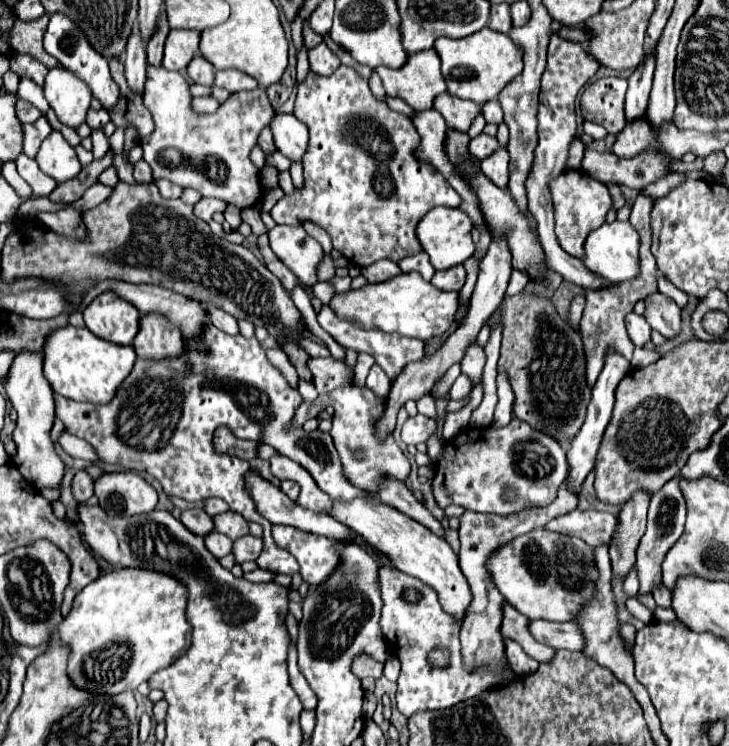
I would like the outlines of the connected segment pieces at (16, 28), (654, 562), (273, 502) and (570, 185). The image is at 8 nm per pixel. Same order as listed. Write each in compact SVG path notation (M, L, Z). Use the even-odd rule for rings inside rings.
M13 11L13 29L9 37L11 53L13 55L31 55L33 59L41 61L49 69L55 69L61 65L57 59L53 59L45 49L43 49L43 37L47 29L47 15L41 15L33 21L21 21L17 13Z
M679 477L671 479L669 485L665 485L663 489L659 489L657 493L651 495L649 515L647 515L647 531L641 537L641 543L637 549L637 575L639 575L639 585L641 585L639 595L653 593L653 589L657 587L657 581L661 581L661 563L663 563L667 551L675 545L675 541L683 533L685 501L683 501L683 495L681 495L677 483L679 483Z
M249 469L249 471L245 473L245 489L247 489L247 493L253 497L253 503L257 505L257 511L259 511L265 519L269 519L271 523L277 523L277 525L293 525L293 527L303 529L303 531L307 531L307 533L317 533L317 535L323 535L323 537L335 539L335 541L353 541L353 537L351 537L351 533L347 531L347 527L343 527L339 521L335 521L335 519L329 517L329 515L317 515L317 513L313 513L313 511L309 511L309 509L299 507L299 505L293 503L279 487L275 487L271 481L263 479L257 469Z
M567 169L561 173L555 181L551 181L551 195L553 195L553 207L555 207L555 233L561 243L561 247L573 255L583 257L583 243L585 237L603 225L605 213L611 209L611 197L607 191L607 185L601 181L589 177L585 171L573 171Z

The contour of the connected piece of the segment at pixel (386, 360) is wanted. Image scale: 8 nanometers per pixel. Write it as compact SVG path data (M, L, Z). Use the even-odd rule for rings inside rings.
M323 305L321 313L317 315L317 321L321 323L321 327L323 327L341 347L349 347L349 349L353 349L353 351L357 351L357 353L363 353L363 351L365 351L365 353L373 355L373 357L375 357L375 363L387 373L389 379L395 379L397 373L401 373L401 369L405 369L405 365L409 365L409 361L419 361L421 357L425 357L425 355L423 355L425 343L421 343L421 341L417 341L417 339L411 339L411 337L401 337L401 335L397 335L397 333L393 333L393 335L391 335L391 333L383 333L383 331L379 331L379 329L369 329L369 331L365 331L365 329L353 325L353 323L345 323L345 321L337 319L335 313L333 313L327 305Z

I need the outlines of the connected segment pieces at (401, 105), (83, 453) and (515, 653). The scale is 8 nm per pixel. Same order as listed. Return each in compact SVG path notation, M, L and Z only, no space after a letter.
M387 97L387 105L389 105L393 111L403 113L403 115L407 115L407 117L413 117L413 115L415 115L415 109L409 107L403 99L391 99L391 97Z
M63 433L61 439L59 439L59 445L63 447L65 453L69 453L71 457L79 457L85 461L91 461L95 463L97 461L97 455L95 455L95 450L93 447L87 443L87 441L81 441L69 433Z
M505 639L505 647L507 647L507 659L509 659L509 665L511 665L511 669L515 671L515 675L525 677L525 675L531 675L531 673L537 671L539 661L535 661L533 657L529 657L529 655L527 655L515 641Z

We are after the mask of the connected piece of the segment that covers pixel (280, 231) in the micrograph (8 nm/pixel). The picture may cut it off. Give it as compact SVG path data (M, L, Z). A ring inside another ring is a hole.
M275 225L269 231L269 243L273 253L285 265L289 265L301 285L317 283L315 269L323 257L323 249L315 239L305 233L303 227Z

